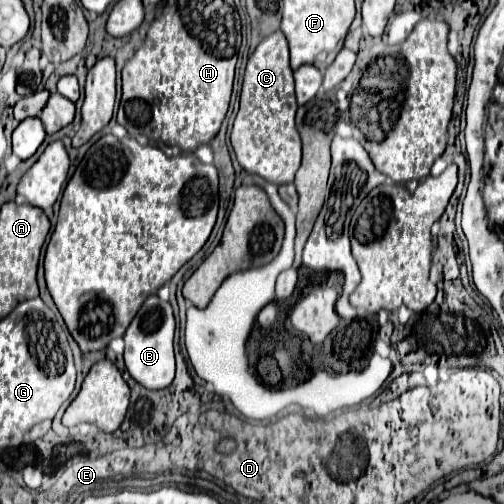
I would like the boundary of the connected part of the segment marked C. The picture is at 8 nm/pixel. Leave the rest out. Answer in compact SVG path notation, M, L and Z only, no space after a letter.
M277 30L255 48L245 68L241 106L231 132L231 144L243 170L257 174L277 186L293 182L301 164L301 138L295 128L295 112L297 102L293 90L293 70L289 66L287 38L281 30Z

